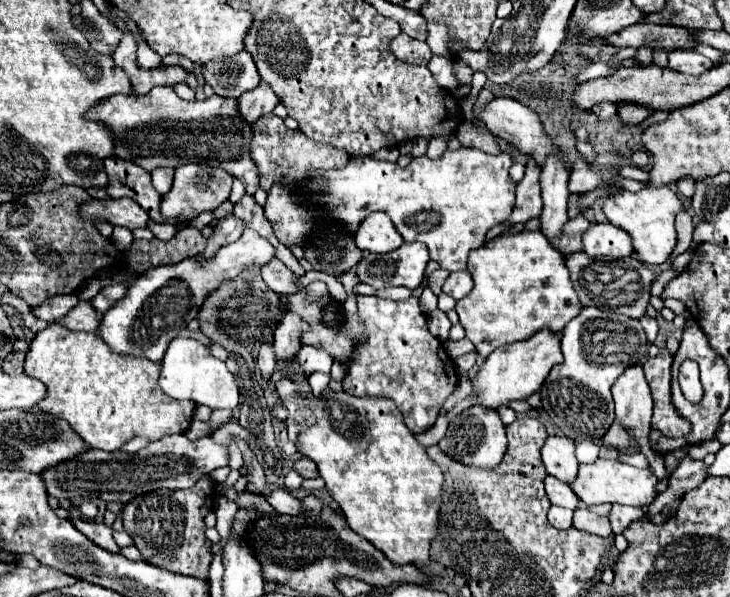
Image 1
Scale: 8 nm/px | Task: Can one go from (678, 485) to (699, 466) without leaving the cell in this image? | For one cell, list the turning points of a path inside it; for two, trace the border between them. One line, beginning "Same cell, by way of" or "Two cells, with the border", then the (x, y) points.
Same cell, by way of (696, 479)

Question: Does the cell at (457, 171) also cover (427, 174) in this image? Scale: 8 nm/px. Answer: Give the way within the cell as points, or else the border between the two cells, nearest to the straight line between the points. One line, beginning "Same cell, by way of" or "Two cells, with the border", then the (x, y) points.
Same cell, by way of (442, 176)

